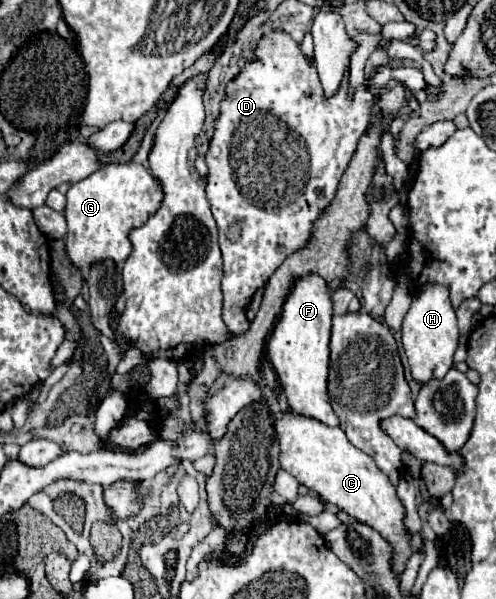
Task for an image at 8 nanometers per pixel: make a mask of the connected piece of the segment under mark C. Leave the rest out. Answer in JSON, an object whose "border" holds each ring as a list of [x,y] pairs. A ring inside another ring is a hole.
{"border":[[[274,414],[274,424],[280,442],[280,464],[300,484],[316,492],[324,502],[336,504],[354,520],[374,528],[392,546],[392,570],[400,576],[406,570],[408,558],[414,554],[410,540],[412,532],[404,526],[404,504],[400,502],[390,478],[380,472],[370,456],[354,448],[342,428],[330,428],[318,420],[298,414]]]}

